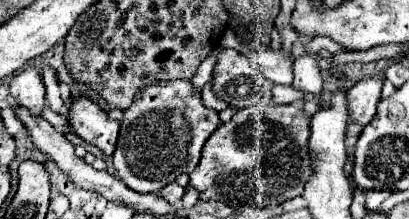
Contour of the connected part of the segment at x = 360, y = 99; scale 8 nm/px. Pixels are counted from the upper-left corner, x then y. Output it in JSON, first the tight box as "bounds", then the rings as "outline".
{"bounds":[348,73,384,159],"outline":[[[384,73],[372,75],[368,79],[358,81],[348,95],[352,95],[352,147],[348,147],[348,159],[352,159],[352,151],[356,145],[356,139],[364,125],[368,125],[376,113],[376,103],[380,101],[380,91],[384,85]]]}

